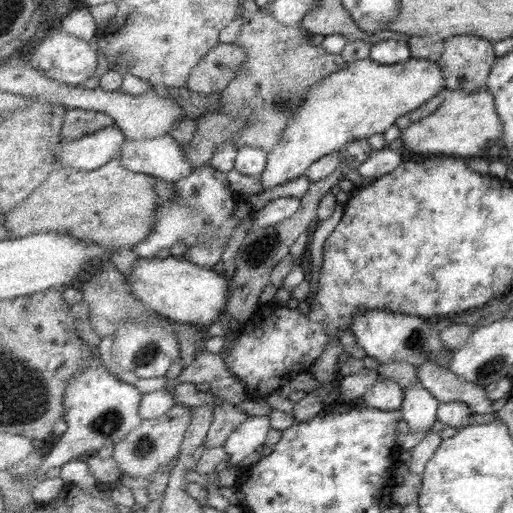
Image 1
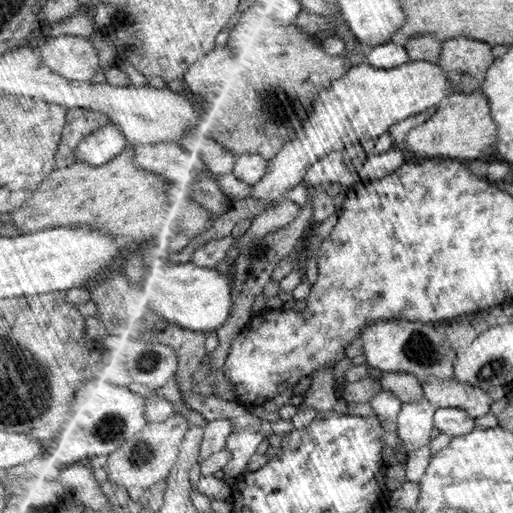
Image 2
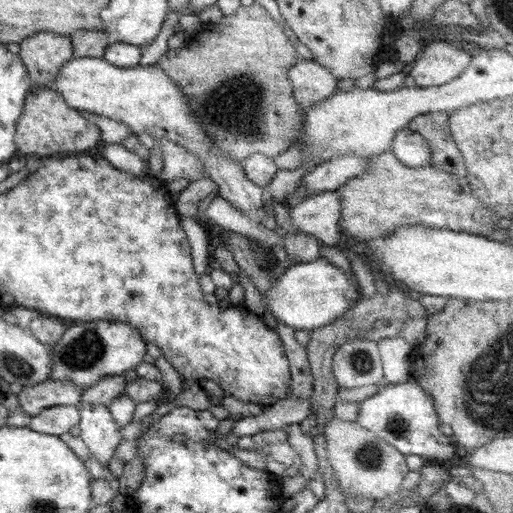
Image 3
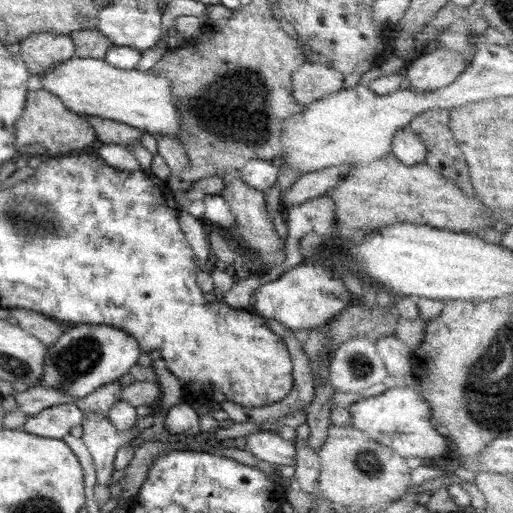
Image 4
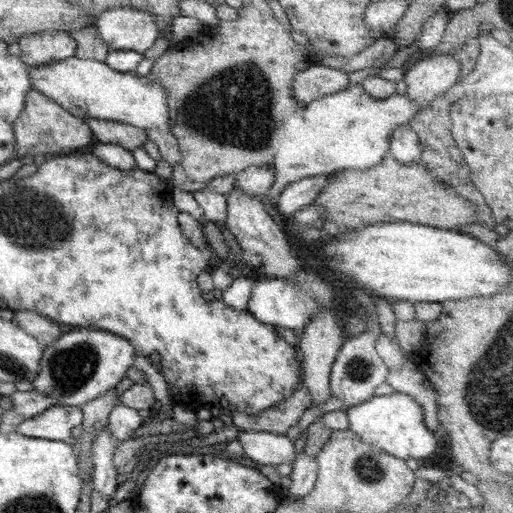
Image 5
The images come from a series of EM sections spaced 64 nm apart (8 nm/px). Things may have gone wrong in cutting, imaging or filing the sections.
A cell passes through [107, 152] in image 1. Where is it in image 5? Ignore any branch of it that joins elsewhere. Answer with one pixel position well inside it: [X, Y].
[405, 145]

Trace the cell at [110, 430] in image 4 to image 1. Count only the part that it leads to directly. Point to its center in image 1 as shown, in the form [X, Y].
[418, 411]

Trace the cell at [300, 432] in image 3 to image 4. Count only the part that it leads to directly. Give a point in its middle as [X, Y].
[308, 463]

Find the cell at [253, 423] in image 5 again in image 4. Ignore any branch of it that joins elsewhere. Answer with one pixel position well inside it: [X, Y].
[301, 397]

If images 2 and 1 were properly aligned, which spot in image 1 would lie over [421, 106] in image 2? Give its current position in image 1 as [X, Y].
[423, 103]

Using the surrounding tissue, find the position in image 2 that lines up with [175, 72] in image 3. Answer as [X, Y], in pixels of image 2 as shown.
[335, 75]

